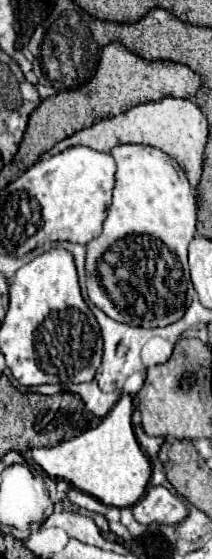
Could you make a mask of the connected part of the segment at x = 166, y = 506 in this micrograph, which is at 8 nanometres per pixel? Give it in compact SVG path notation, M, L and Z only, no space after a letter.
M150 486L146 496L132 506L140 524L180 524L188 518L188 506L164 486Z

